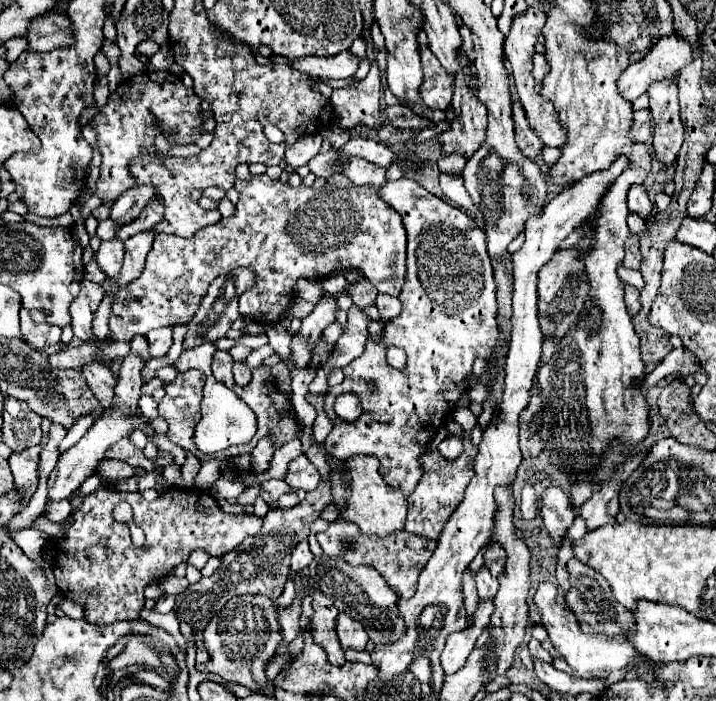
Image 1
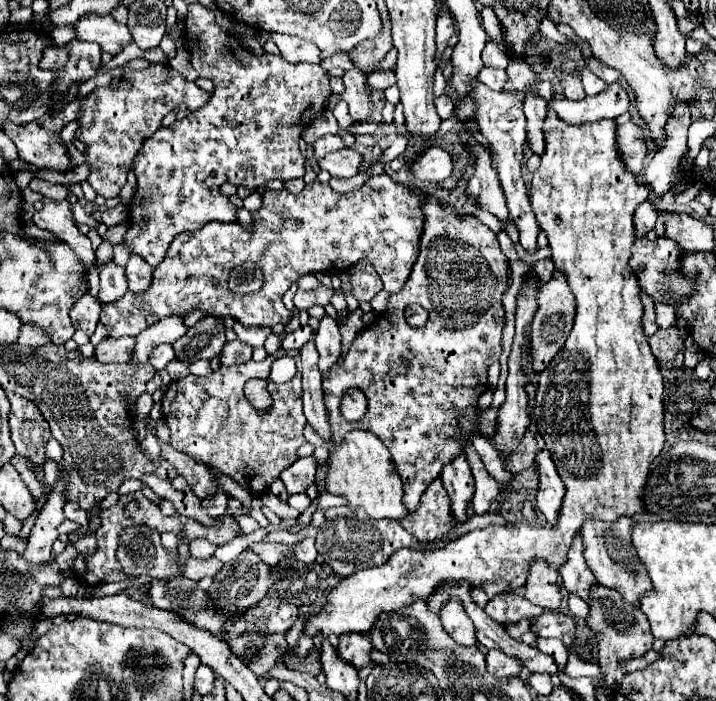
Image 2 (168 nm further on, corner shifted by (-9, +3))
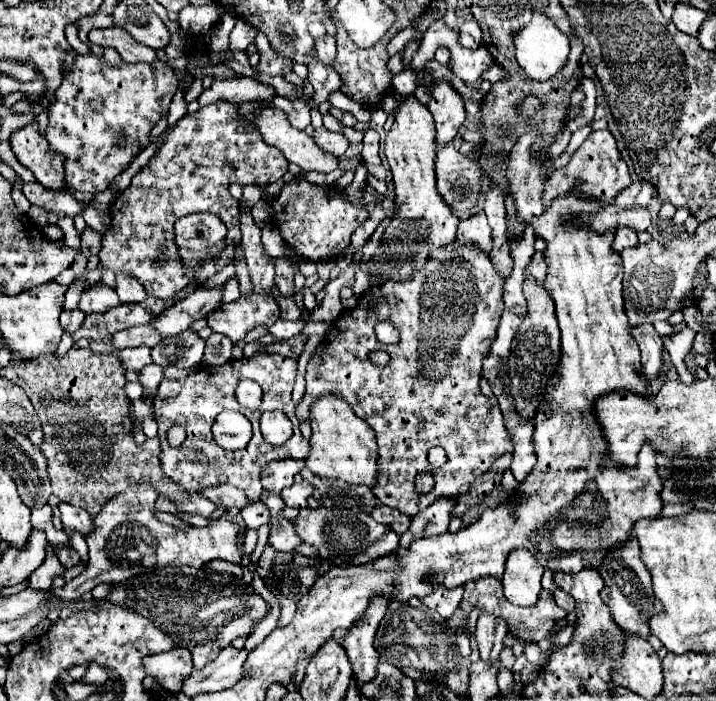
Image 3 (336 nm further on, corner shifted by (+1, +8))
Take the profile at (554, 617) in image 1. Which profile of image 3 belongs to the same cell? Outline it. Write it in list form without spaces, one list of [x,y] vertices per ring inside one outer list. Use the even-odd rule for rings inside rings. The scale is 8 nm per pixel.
[[[512,550],[506,560],[506,572],[502,578],[504,596],[516,606],[534,606],[542,590],[542,574],[544,566],[528,550]]]

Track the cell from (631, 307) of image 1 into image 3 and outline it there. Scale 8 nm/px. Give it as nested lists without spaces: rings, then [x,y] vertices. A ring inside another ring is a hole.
[[[640,324],[632,328],[632,336],[642,352],[642,374],[648,380],[656,380],[662,366],[662,338],[652,324]]]

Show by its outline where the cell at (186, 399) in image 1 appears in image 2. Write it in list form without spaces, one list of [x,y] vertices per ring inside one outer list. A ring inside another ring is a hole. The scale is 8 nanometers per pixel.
[[[290,350],[295,357],[297,373],[285,384],[269,382],[267,389],[274,399],[270,411],[256,411],[244,397],[244,383],[252,377],[266,379],[279,354],[268,355],[262,362],[220,367],[208,377],[188,375],[172,381],[162,399],[162,415],[170,427],[172,447],[186,453],[196,463],[218,469],[230,479],[246,479],[244,485],[252,495],[262,495],[270,483],[298,459],[298,447],[304,443],[302,429],[306,417],[302,413],[302,365],[299,350]]]

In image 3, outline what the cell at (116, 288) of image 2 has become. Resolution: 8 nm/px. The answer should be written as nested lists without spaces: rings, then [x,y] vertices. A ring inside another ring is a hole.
[[[98,282],[92,288],[82,292],[78,308],[84,312],[106,312],[108,308],[118,306],[118,304],[120,304],[120,300],[116,296],[116,290],[106,286],[104,282]]]

